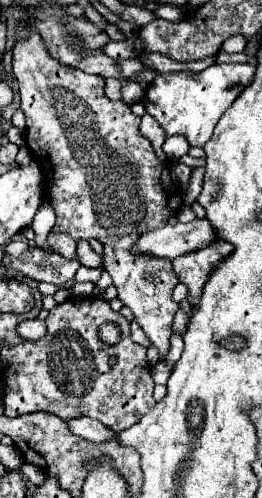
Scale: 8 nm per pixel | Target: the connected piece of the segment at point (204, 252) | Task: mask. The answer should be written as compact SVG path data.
M217 241L211 247L205 247L201 251L193 251L191 255L183 255L173 261L173 269L181 283L187 285L189 297L187 301L195 309L199 305L203 285L211 277L215 265L219 265L223 259L227 259L233 253L233 245L227 241Z

